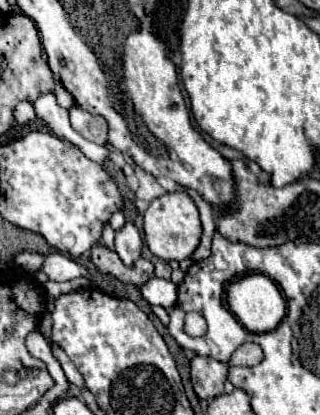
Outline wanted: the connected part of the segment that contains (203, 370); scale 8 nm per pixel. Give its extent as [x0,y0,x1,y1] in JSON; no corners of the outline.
[190,355,228,399]

